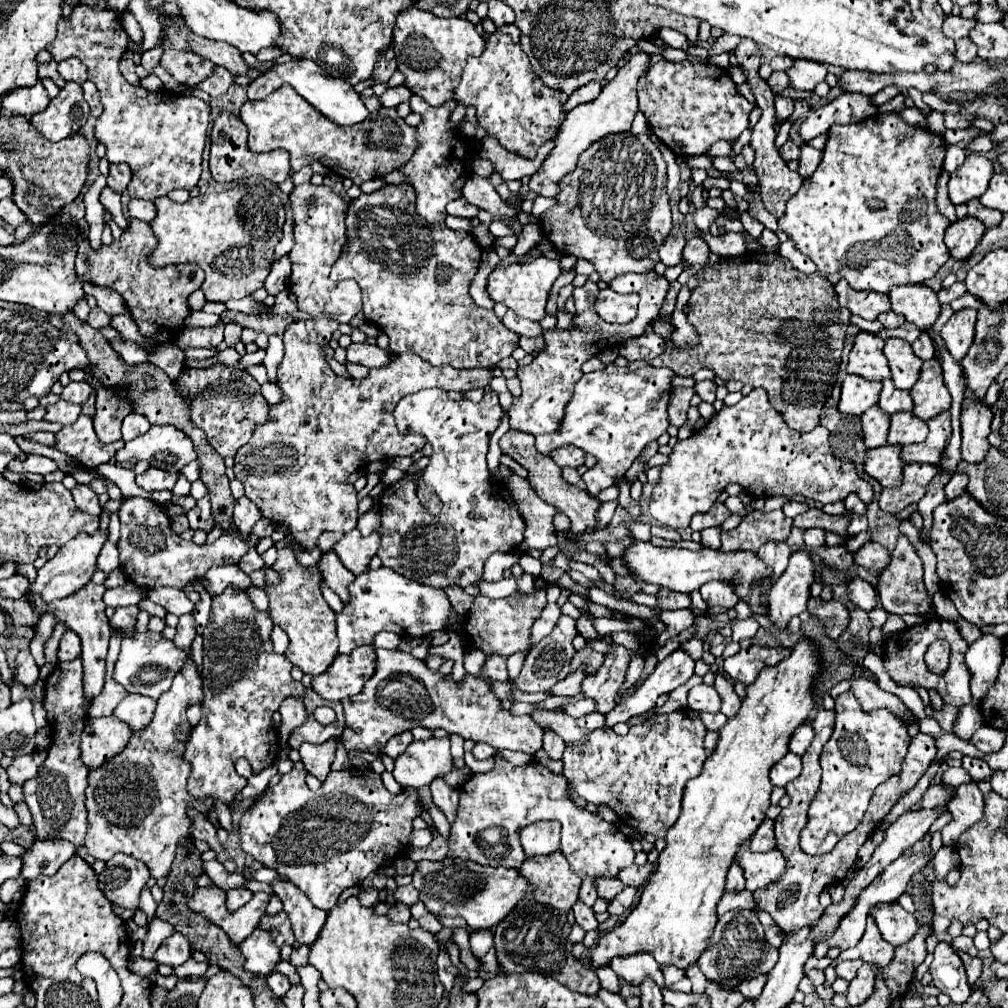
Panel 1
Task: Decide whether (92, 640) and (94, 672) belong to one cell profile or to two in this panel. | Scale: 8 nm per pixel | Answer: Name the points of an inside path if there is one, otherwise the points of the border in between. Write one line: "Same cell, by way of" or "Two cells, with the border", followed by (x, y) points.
Same cell, by way of (91, 655)

